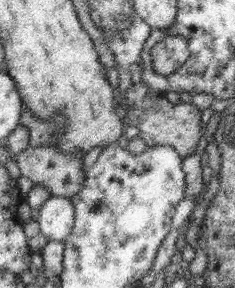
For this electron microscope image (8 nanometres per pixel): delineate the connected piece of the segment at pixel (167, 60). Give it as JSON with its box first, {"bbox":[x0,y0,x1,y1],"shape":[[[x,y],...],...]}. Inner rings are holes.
{"bbox":[150,33,190,76],"shape":[[[169,33],[155,43],[150,52],[155,73],[167,76],[177,70],[190,55],[186,38]]]}

